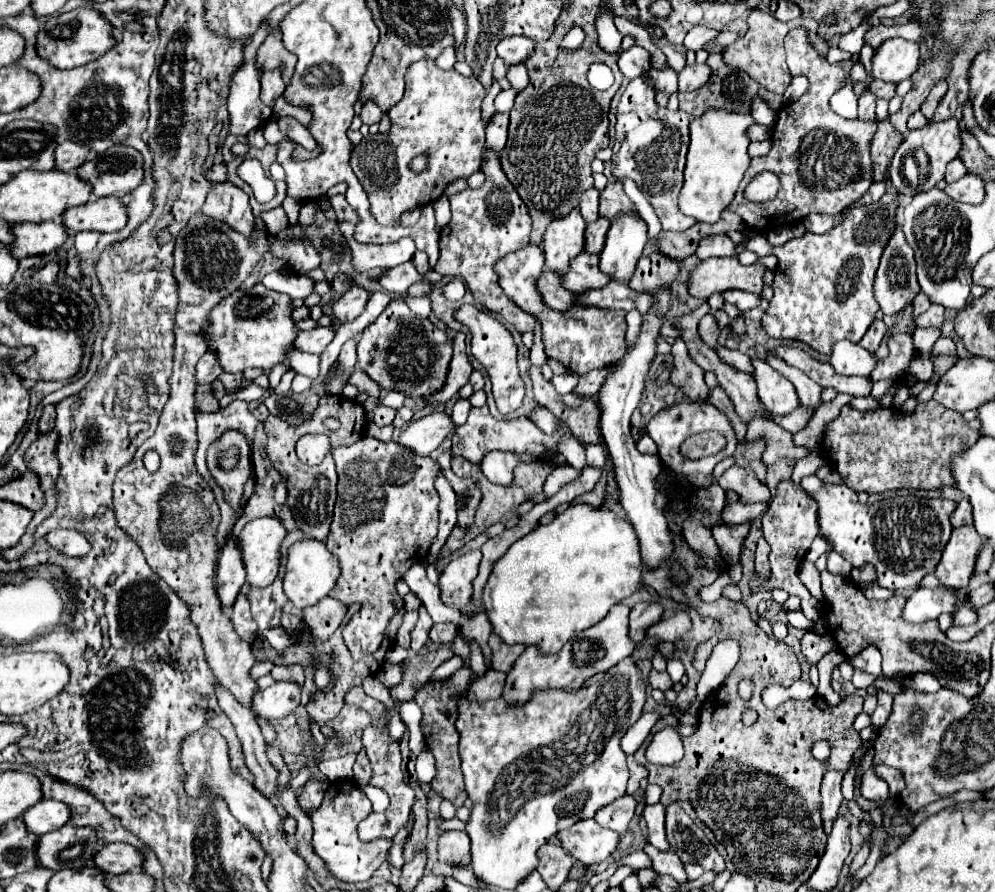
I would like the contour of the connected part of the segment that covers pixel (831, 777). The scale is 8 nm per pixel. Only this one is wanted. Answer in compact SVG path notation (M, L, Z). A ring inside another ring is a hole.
M827 772L823 776L823 784L821 784L821 820L823 822L837 818L837 810L843 804L841 780L843 780L841 772Z

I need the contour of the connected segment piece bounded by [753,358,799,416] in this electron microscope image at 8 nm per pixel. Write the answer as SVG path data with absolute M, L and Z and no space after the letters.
M755 358L753 366L757 394L759 400L765 404L765 408L777 416L787 416L789 412L793 412L799 406L799 398L793 384L779 372L775 372L765 360Z

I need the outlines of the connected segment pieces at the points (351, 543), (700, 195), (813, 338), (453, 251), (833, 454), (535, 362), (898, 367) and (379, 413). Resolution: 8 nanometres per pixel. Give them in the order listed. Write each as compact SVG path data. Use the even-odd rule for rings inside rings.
M363 436L351 446L335 448L333 460L339 482L327 548L339 558L341 576L329 596L343 604L359 602L360 610L343 629L343 640L351 656L361 660L379 650L389 620L403 608L395 582L415 562L425 560L437 536L439 494L433 484L439 464L399 448L393 440L379 442L371 436Z
M707 110L699 118L691 120L691 144L685 164L685 182L679 194L679 208L683 214L707 224L715 224L719 220L721 212L733 200L737 186L751 164L751 156L747 150L751 144L747 128L751 124L751 114L719 110Z
M887 192L879 202L847 206L841 212L843 222L821 236L805 232L805 236L777 248L747 248L759 256L775 254L779 258L773 282L775 294L761 320L767 336L801 340L821 354L829 354L845 338L859 342L879 310L871 288L879 256L897 224L897 208L899 198Z
M493 152L483 154L485 162L481 170L485 172L485 184L477 190L465 190L449 196L453 218L447 226L447 236L439 238L439 258L435 264L435 272L451 274L455 278L463 278L473 294L473 298L483 306L503 316L511 326L519 326L521 332L527 332L535 326L535 318L529 312L523 312L505 292L499 288L499 276L495 272L495 264L501 256L509 252L517 252L529 244L531 218L525 202L515 192L513 184L501 170L499 156Z
M929 400L929 402L923 402L923 404L917 404L915 412L913 414L905 414L905 412L899 412L899 410L873 410L873 412L859 412L859 410L853 410L849 406L843 406L841 414L837 420L833 420L827 430L825 430L825 440L823 440L823 446L825 446L825 454L829 456L829 460L835 464L837 472L845 478L845 484L849 488L853 488L855 492L869 492L869 494L881 494L881 492L887 492L887 490L899 490L899 488L907 488L907 490L935 490L935 488L943 488L947 484L953 484L953 476L951 476L951 470L949 470L949 458L955 454L955 452L961 452L965 450L969 444L975 444L977 438L975 434L979 434L977 430L971 430L967 426L967 420L959 414L959 412L953 412L953 410L947 410L943 408L939 402L935 400Z
M537 320L537 326L535 326L535 342L529 350L529 360L531 360L531 366L537 366L541 368L543 364L547 364L547 356L545 356L545 350L543 350L543 342L541 342L541 326L539 326L539 320Z
M897 332L889 338L889 356L881 360L871 372L871 382L879 380L897 380L907 374L909 364L917 358L913 348L913 336L905 332Z
M379 404L374 410L373 422L379 427L385 427L392 424L395 415L396 410Z

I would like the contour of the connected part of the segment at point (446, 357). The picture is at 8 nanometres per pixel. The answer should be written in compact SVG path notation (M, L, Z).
M395 296L381 316L369 324L357 344L359 368L385 390L403 392L407 398L425 398L443 388L451 364L453 340L429 318L417 318L403 296Z

